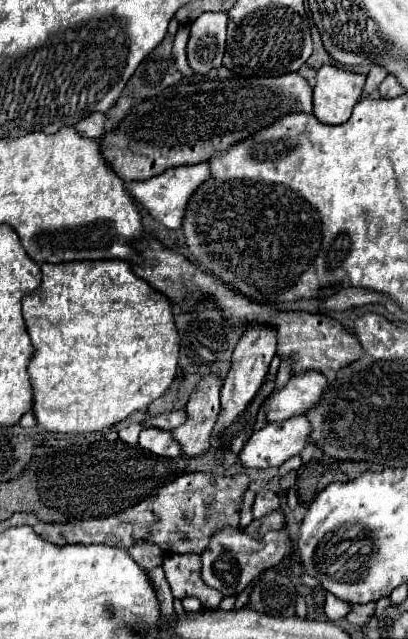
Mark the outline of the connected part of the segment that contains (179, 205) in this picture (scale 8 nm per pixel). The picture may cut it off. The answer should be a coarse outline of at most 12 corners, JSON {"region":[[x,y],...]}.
{"region":[[210,164],[170,168],[128,192],[166,228],[180,228]]}

